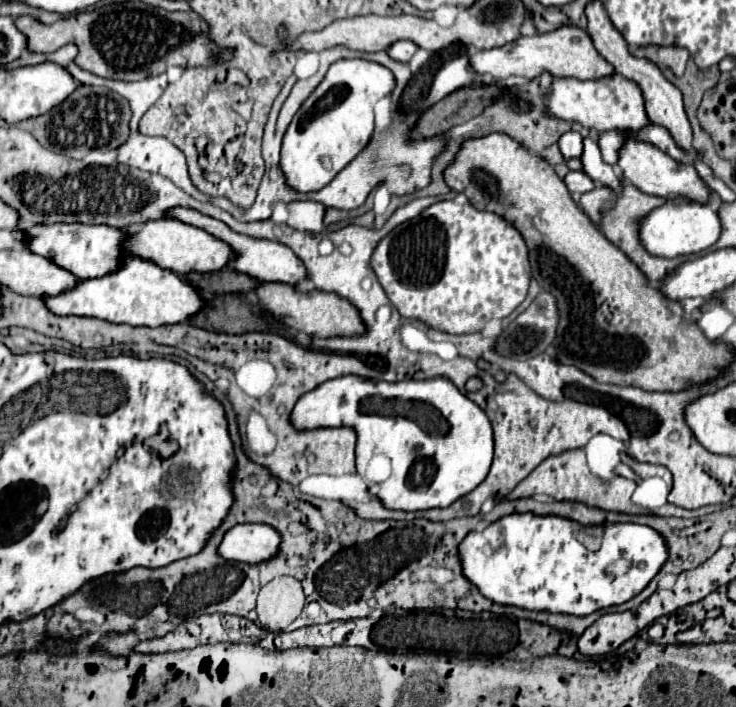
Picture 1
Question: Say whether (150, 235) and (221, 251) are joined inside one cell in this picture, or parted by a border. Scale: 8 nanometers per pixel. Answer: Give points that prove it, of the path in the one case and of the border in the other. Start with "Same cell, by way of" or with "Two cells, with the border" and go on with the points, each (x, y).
Same cell, by way of (187, 253)

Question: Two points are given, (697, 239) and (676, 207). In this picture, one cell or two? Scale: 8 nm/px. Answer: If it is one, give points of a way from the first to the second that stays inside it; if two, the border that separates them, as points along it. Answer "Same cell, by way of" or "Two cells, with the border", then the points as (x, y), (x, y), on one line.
Same cell, by way of (681, 224)

